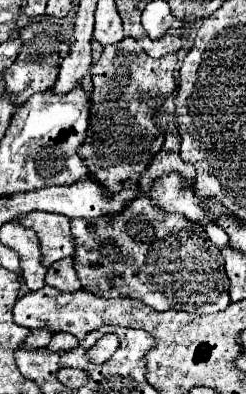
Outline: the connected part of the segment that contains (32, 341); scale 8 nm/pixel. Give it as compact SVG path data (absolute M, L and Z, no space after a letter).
M38 328L38 330L32 330L28 334L28 338L24 340L24 348L42 348L42 346L48 346L48 342L52 340L52 332L48 328Z

